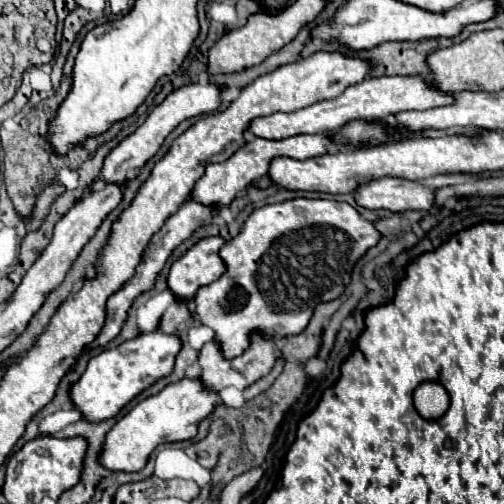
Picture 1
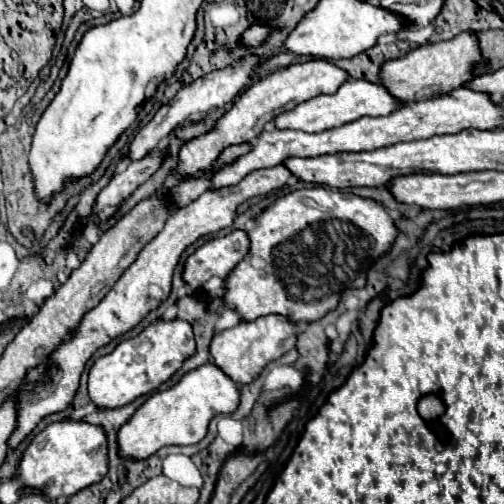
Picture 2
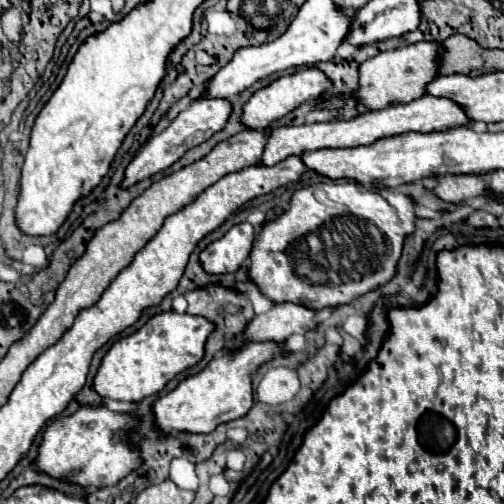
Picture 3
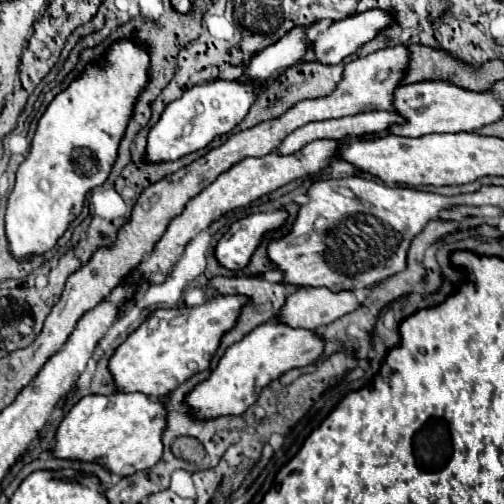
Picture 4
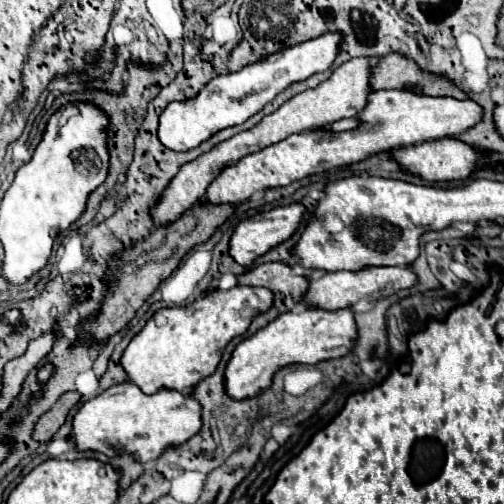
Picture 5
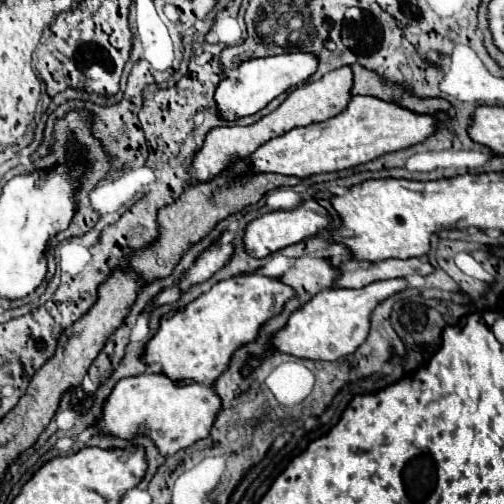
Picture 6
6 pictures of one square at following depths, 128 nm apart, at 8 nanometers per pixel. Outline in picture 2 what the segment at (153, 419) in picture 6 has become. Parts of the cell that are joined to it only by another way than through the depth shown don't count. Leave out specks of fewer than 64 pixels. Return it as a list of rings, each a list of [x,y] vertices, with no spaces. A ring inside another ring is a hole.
[[[54,422],[34,436],[16,468],[20,488],[40,490],[46,498],[72,496],[102,480],[106,468],[106,436],[100,426],[86,422]]]

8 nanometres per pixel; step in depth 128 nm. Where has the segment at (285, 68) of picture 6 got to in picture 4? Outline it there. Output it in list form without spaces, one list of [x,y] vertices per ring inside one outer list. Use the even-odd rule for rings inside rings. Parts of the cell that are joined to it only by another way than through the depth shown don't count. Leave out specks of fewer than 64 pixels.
[[[372,8],[338,20],[312,42],[314,56],[322,64],[338,64],[374,40],[382,30],[396,26],[396,22],[396,14],[382,8]],[[214,80],[202,86],[194,86],[182,94],[182,98],[174,100],[166,106],[156,126],[152,126],[148,134],[148,146],[144,154],[144,162],[148,164],[164,164],[178,160],[190,152],[206,148],[216,136],[228,134],[240,120],[246,116],[250,104],[256,98],[256,84],[240,84]]]

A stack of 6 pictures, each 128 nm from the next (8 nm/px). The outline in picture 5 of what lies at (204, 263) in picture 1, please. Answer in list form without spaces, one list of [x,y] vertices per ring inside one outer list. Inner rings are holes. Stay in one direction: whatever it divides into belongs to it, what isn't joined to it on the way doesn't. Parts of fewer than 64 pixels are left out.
[[[288,204],[288,206],[278,206],[278,208],[272,208],[268,212],[260,212],[252,218],[246,218],[242,220],[232,236],[230,236],[230,244],[228,244],[228,252],[232,256],[234,262],[238,262],[240,266],[252,266],[252,262],[262,256],[264,252],[268,252],[270,248],[278,246],[280,242],[288,240],[294,230],[298,228],[300,220],[302,220],[302,214],[304,214],[304,206],[302,204]]]

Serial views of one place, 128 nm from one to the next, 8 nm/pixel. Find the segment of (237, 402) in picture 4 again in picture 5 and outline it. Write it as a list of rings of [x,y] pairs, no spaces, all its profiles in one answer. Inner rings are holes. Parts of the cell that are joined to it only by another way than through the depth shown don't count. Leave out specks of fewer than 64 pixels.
[[[352,308],[326,312],[326,310],[304,310],[300,314],[284,312],[272,324],[260,328],[254,336],[242,340],[228,362],[224,372],[224,384],[228,384],[228,396],[232,400],[256,398],[272,386],[274,374],[292,364],[318,364],[322,360],[340,358],[348,354],[356,340],[356,324]]]

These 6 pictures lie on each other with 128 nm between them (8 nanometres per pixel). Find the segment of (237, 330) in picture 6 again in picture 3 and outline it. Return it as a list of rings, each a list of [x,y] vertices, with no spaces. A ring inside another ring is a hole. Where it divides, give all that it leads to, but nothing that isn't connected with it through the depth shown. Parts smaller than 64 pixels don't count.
[[[172,310],[156,314],[138,332],[112,344],[94,376],[94,390],[102,398],[122,402],[140,402],[160,392],[176,374],[202,360],[204,342],[212,330],[214,326],[202,316],[176,314]]]

